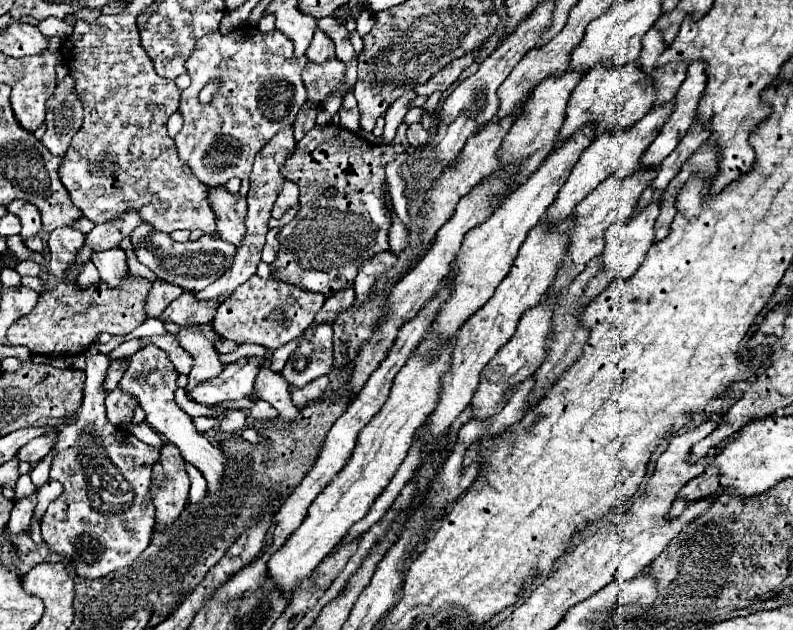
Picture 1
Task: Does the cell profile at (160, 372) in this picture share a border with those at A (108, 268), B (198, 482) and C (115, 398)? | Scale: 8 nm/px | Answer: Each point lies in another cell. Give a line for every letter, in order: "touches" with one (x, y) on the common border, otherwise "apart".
A: apart
B: touches (201, 473)
C: touches (129, 396)

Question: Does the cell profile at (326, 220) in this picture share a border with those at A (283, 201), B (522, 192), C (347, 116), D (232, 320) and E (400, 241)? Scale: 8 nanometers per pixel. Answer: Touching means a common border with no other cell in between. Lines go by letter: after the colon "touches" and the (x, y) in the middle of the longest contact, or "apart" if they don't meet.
A: touches (297, 187)
B: apart
C: touches (349, 129)
D: touches (300, 287)
E: touches (388, 234)

